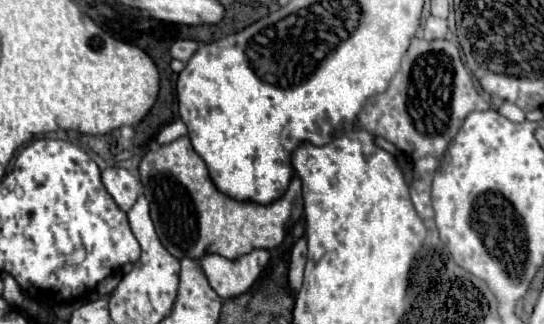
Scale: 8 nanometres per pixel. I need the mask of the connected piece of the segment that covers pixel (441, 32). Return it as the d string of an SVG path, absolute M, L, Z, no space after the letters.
M429 16L427 22L425 22L425 26L423 26L423 32L425 32L425 40L445 38L445 36L447 36L447 20Z

